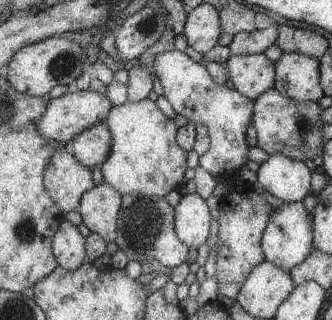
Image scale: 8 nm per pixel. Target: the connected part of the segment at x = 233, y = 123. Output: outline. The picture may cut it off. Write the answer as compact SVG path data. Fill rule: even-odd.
M169 50L155 55L154 74L163 86L163 95L179 115L185 115L189 122L205 125L210 132L210 150L199 156L199 165L218 181L232 180L232 177L247 163L247 137L245 131L254 117L253 102L235 88L217 85L201 63L189 59L185 52Z

